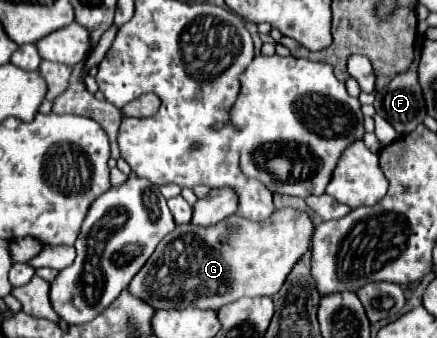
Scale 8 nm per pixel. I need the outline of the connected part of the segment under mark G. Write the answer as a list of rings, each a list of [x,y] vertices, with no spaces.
[[[281,208],[273,212],[273,216],[265,222],[251,222],[239,218],[237,214],[219,222],[211,228],[201,228],[193,224],[177,226],[163,242],[155,248],[147,264],[135,274],[129,284],[131,296],[151,304],[155,310],[159,308],[211,308],[219,310],[225,304],[231,304],[243,296],[273,296],[283,286],[287,274],[295,266],[295,262],[307,252],[309,240],[313,236],[313,222],[307,214],[295,208]]]

